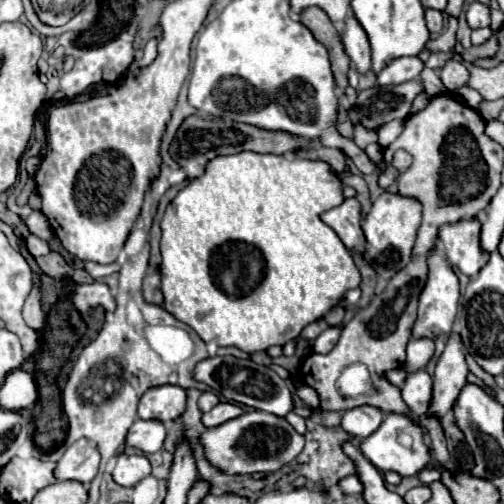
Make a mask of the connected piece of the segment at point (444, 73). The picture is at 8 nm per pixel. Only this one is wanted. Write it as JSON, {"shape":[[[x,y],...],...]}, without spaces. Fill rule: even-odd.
{"shape":[[[448,59],[446,65],[440,69],[440,81],[446,85],[448,91],[454,91],[454,89],[466,85],[468,69],[464,67],[464,63],[460,63],[456,59]]]}

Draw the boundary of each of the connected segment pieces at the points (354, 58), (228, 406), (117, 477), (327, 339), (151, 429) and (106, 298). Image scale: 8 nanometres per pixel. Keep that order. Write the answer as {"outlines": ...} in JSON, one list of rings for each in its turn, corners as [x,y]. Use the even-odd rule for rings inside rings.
{"outlines":[[[[354,17],[346,25],[346,31],[342,35],[342,43],[344,43],[346,55],[356,65],[358,73],[360,75],[368,73],[372,69],[372,63],[370,63],[370,45],[368,45],[368,37],[366,37],[364,29],[360,29],[360,23]]],[[[218,403],[214,409],[210,409],[208,413],[202,415],[202,423],[208,429],[212,429],[212,427],[218,427],[218,425],[234,419],[234,417],[240,417],[242,413],[244,413],[242,407],[236,403]]],[[[118,455],[116,469],[112,473],[114,481],[122,487],[132,487],[150,475],[150,461],[140,455]]],[[[328,327],[326,331],[322,331],[322,333],[318,335],[318,339],[316,339],[314,345],[312,345],[312,351],[314,351],[314,353],[322,353],[322,355],[330,353],[332,347],[336,345],[338,337],[340,337],[340,327]]],[[[136,419],[132,429],[128,431],[126,445],[142,449],[144,453],[156,453],[160,451],[164,439],[166,439],[166,425],[156,419]]],[[[102,281],[94,283],[74,283],[74,307],[80,315],[88,315],[96,307],[104,307],[106,311],[116,309],[116,301],[110,295],[110,287]]]]}

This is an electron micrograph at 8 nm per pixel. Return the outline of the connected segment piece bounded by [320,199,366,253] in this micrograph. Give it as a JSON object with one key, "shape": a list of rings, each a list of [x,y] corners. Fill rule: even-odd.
{"shape":[[[344,199],[342,205],[326,211],[320,219],[330,225],[348,249],[364,253],[364,233],[360,229],[360,203],[356,199]]]}

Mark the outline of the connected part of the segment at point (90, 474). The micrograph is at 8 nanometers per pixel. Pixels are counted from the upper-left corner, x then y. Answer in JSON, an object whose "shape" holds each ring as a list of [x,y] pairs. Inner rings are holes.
{"shape":[[[80,439],[58,461],[56,477],[60,481],[72,479],[88,485],[96,477],[98,465],[100,465],[100,453],[96,449],[96,443],[90,439]]]}

